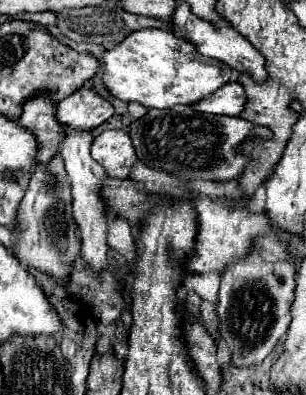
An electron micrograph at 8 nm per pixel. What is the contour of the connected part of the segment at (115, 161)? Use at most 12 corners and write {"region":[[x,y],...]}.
{"region":[[103,131],[91,155],[107,175],[127,179],[137,161],[129,133]]}

